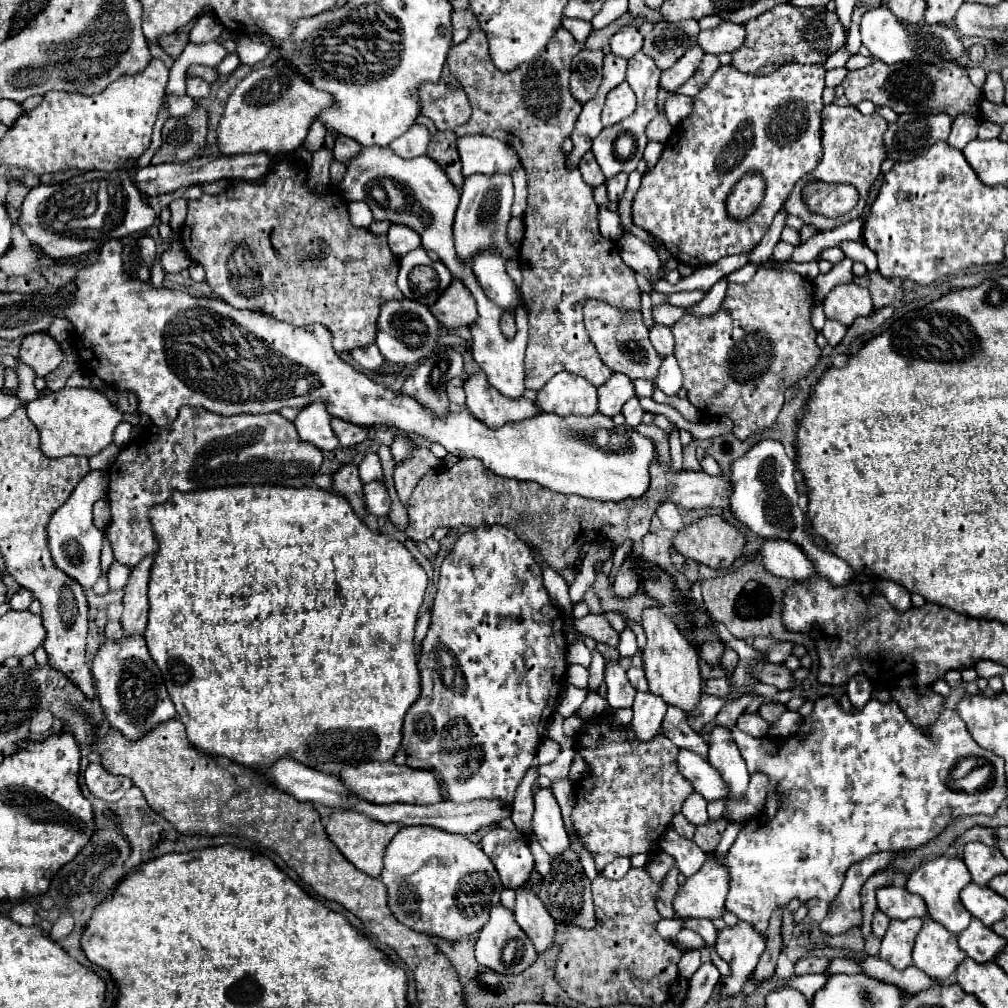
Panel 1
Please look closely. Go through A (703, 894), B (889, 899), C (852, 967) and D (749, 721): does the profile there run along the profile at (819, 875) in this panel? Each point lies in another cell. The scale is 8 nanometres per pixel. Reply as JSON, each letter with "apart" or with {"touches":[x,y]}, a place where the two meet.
{"A":{"touches":[728,884]},"B":"apart","C":"apart","D":{"touches":[749,733]}}

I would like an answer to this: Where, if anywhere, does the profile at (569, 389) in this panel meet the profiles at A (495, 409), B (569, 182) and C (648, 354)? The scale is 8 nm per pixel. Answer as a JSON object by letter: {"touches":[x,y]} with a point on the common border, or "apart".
{"A":{"touches":[535,406]},"B":{"touches":[571,373]},"C":"apart"}

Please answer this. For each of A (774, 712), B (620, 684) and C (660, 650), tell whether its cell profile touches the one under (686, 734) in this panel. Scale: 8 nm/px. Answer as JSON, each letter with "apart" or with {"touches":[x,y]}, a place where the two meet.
{"A":"apart","B":"apart","C":{"touches":[678,707]}}

